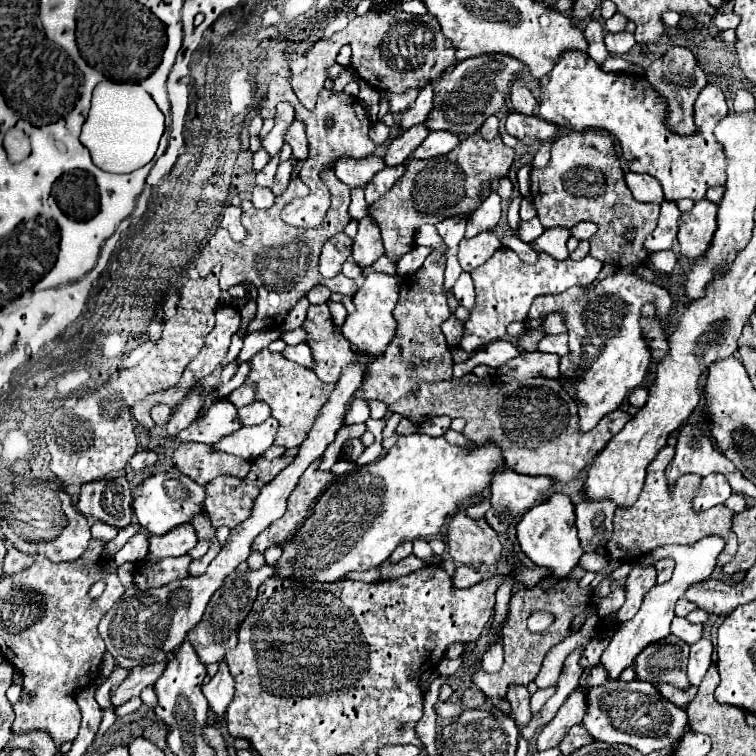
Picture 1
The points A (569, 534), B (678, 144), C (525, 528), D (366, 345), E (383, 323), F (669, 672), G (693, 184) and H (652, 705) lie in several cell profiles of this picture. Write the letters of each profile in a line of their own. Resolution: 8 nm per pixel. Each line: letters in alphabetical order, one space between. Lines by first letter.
A C
B G
D E
F
H

